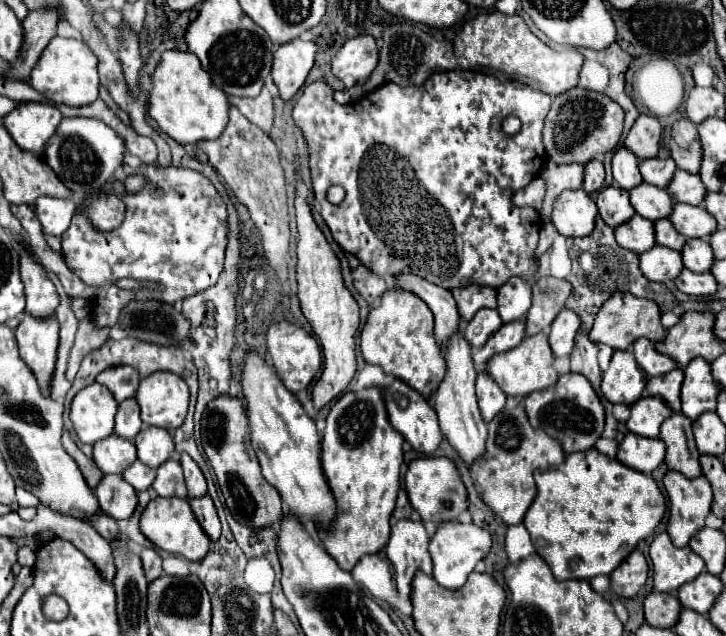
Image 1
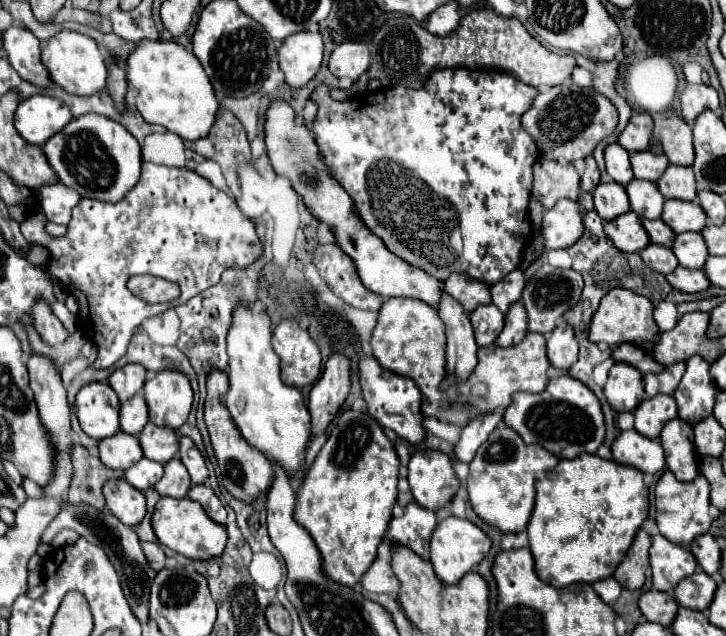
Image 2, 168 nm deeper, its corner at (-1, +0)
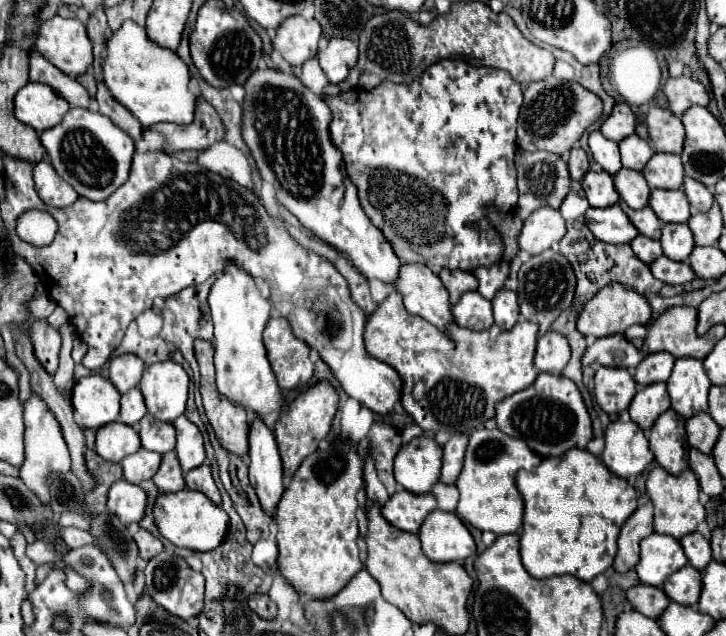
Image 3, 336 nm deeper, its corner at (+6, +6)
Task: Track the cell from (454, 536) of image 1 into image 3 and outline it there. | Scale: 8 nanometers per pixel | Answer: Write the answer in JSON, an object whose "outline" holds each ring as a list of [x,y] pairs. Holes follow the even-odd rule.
{"outline":[[[431,511],[419,531],[423,553],[435,563],[465,561],[475,555],[477,545],[465,523],[447,511]]]}

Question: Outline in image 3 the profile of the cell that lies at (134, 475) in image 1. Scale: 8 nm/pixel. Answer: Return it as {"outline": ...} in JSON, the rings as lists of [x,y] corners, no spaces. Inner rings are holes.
{"outline":[[[139,449],[137,453],[133,453],[121,461],[123,477],[135,485],[139,485],[145,479],[151,479],[157,473],[159,465],[161,465],[161,455],[147,451],[147,449]]]}

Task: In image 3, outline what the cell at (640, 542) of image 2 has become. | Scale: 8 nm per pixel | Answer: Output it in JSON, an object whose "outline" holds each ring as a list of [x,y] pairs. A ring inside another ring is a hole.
{"outline":[[[651,503],[641,505],[621,527],[619,533],[619,551],[613,563],[613,569],[617,573],[627,573],[631,569],[635,569],[637,559],[639,559],[639,543],[641,539],[645,539],[647,535],[653,533],[653,507]]]}

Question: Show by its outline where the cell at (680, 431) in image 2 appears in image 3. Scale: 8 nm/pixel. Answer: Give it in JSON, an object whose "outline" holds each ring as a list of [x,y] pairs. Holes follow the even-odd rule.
{"outline":[[[673,409],[665,411],[651,427],[649,447],[655,455],[655,461],[671,475],[679,475],[681,471],[689,469],[685,419],[677,415]]]}

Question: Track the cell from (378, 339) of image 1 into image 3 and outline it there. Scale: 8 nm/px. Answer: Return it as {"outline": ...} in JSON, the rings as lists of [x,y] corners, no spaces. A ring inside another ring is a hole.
{"outline":[[[393,291],[383,303],[379,303],[375,313],[369,317],[363,337],[365,337],[365,347],[369,355],[391,365],[401,375],[403,379],[401,403],[421,429],[447,431],[447,433],[471,433],[477,427],[481,427],[485,419],[491,419],[495,415],[497,401],[521,391],[523,387],[533,385],[537,377],[537,371],[533,365],[537,333],[539,333],[537,323],[521,319],[511,331],[503,331],[495,339],[491,339],[489,331],[471,331],[471,329],[463,329],[457,325],[451,327],[451,337],[449,337],[441,333],[429,321],[407,313],[403,305],[403,297],[399,295],[399,291]],[[419,381],[425,383],[425,395],[423,399],[417,401],[411,395],[411,391]]]}

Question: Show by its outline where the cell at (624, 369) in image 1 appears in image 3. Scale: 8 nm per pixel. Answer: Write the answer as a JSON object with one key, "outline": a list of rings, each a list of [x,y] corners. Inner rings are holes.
{"outline":[[[599,367],[595,373],[595,399],[605,413],[617,415],[625,411],[635,393],[637,383],[627,369]]]}

